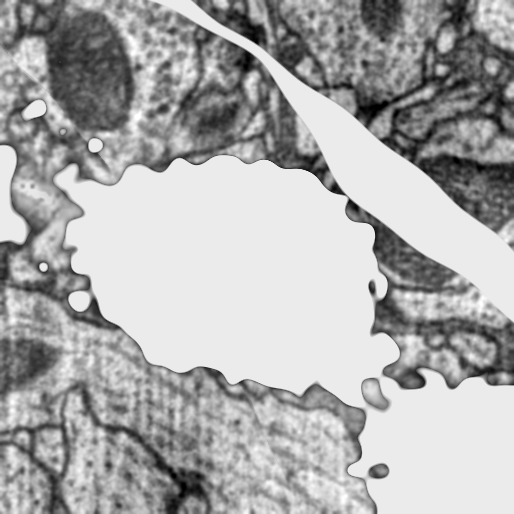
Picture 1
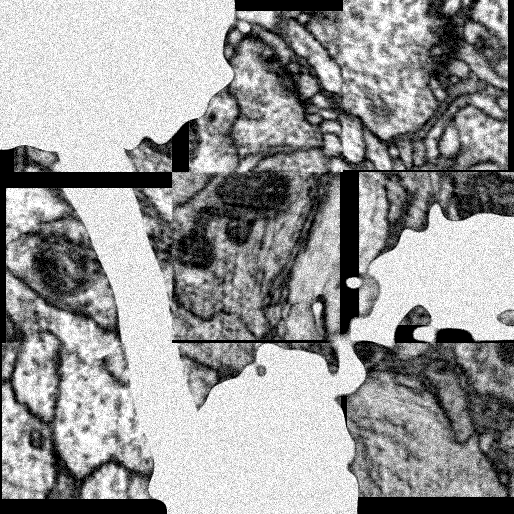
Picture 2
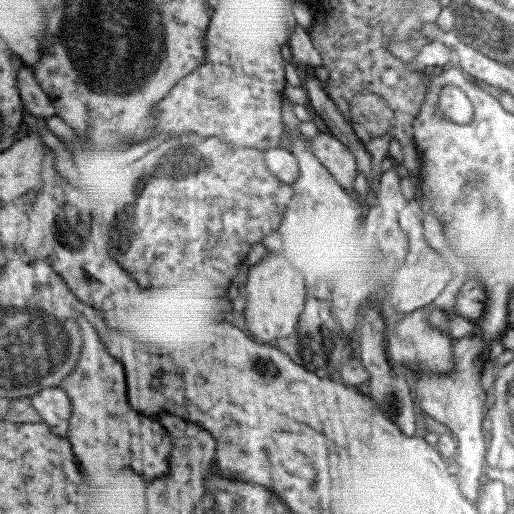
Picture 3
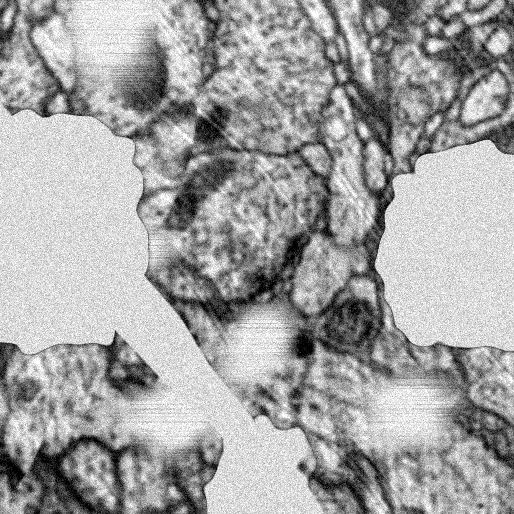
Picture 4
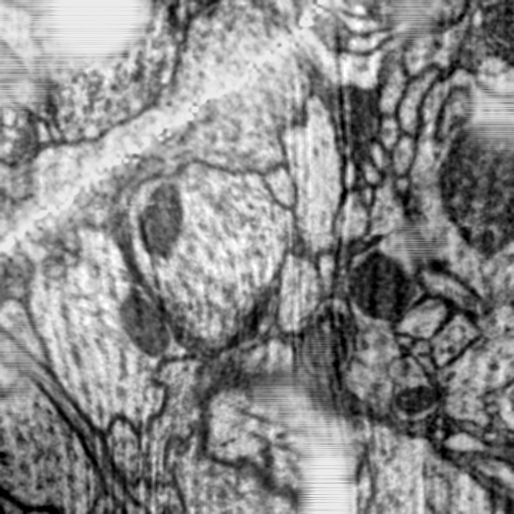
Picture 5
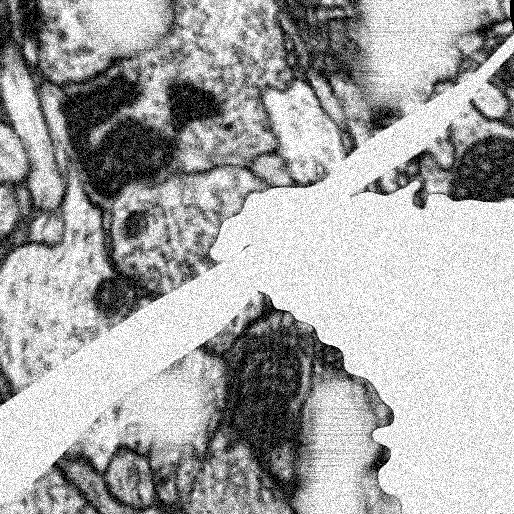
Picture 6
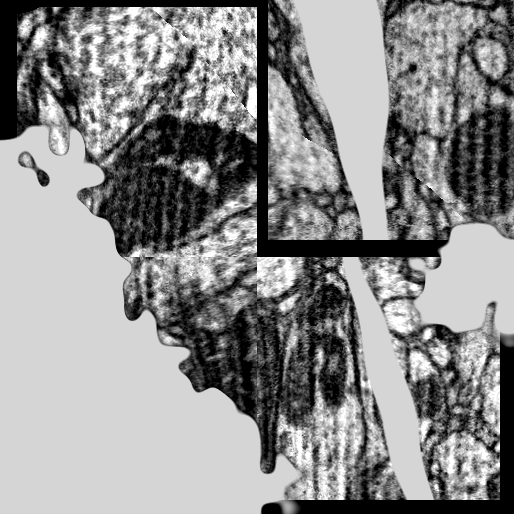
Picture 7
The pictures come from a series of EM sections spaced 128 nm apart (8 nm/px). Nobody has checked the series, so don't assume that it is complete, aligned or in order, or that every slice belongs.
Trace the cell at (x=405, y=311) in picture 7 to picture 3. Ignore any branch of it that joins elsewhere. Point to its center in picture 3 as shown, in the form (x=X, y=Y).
(x=422, y=277)

